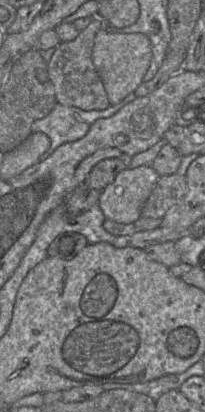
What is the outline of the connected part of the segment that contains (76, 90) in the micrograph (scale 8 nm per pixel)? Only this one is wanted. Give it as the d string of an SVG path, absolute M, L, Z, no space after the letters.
M98 16L90 17L92 17L91 23L83 29L74 40L61 42L56 47L54 54L48 62L49 80L54 85L57 102L66 106L73 106L87 111L104 110L110 106L106 89L93 63L95 38L98 32L104 27L104 21Z

